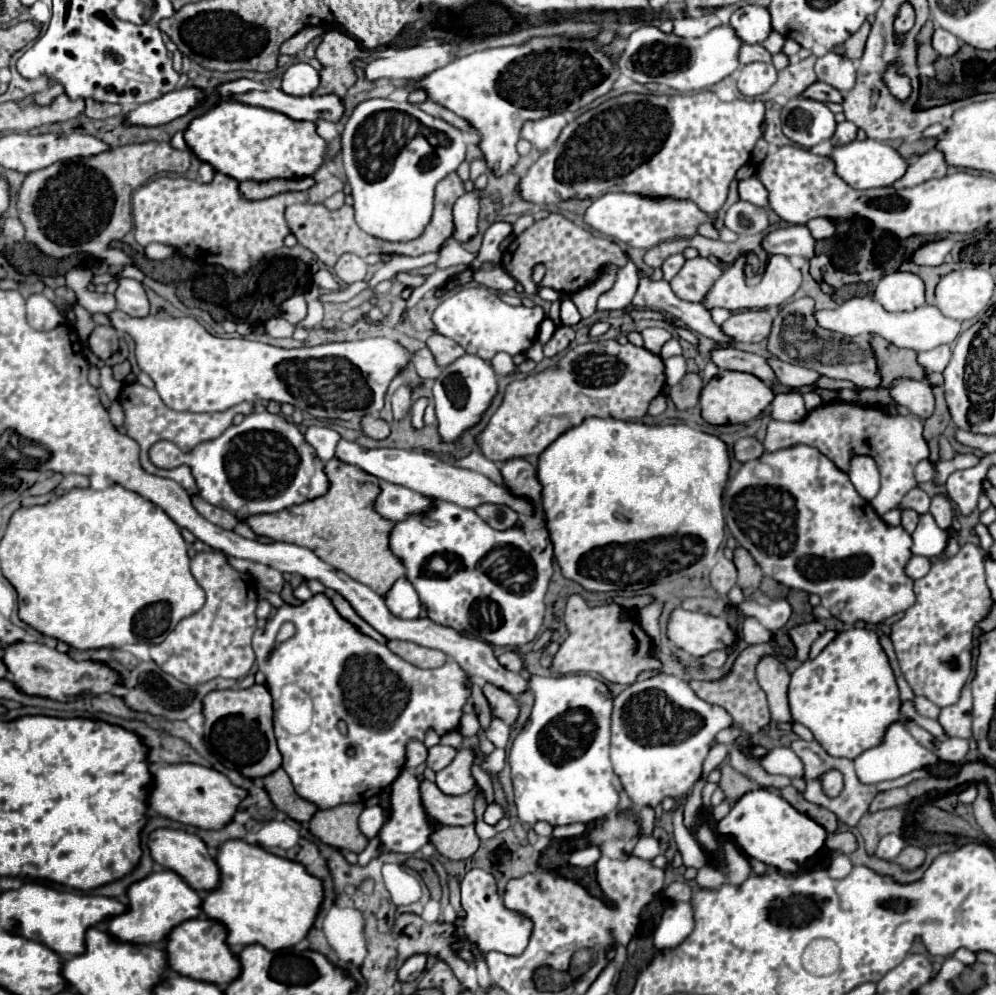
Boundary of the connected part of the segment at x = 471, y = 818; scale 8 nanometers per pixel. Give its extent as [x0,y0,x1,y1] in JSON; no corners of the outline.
[420,780,482,826]

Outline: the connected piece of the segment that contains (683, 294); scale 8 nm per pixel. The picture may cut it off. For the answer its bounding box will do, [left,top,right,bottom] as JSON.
[670,256,722,302]

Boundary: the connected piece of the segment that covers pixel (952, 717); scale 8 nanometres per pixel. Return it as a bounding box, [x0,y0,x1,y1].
[938,688,972,738]

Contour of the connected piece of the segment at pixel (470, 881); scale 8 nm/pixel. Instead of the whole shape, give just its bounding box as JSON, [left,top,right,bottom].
[454,868,532,964]

